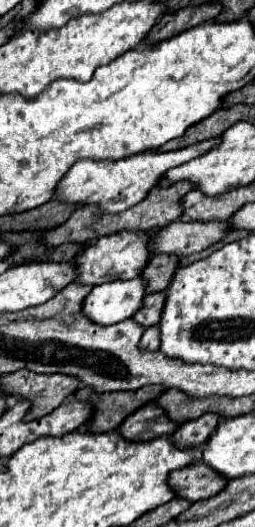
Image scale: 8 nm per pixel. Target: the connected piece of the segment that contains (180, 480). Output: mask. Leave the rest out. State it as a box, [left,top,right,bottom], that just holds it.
[167,462,227,502]

